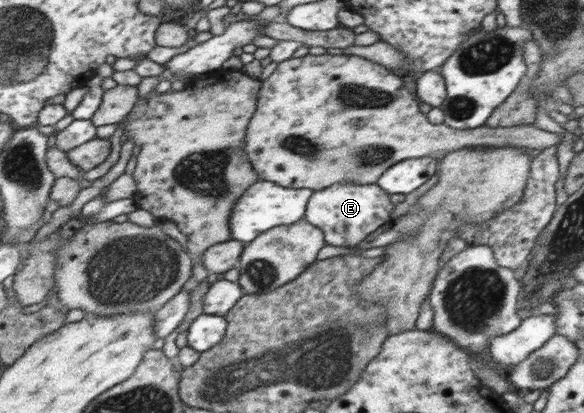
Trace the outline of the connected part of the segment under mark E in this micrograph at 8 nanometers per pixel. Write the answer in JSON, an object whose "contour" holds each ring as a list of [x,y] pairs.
{"contour":[[[352,183],[332,184],[332,187],[314,192],[307,207],[305,218],[323,230],[327,244],[335,247],[356,247],[372,232],[382,226],[392,212],[388,194],[377,184],[354,185]]]}

